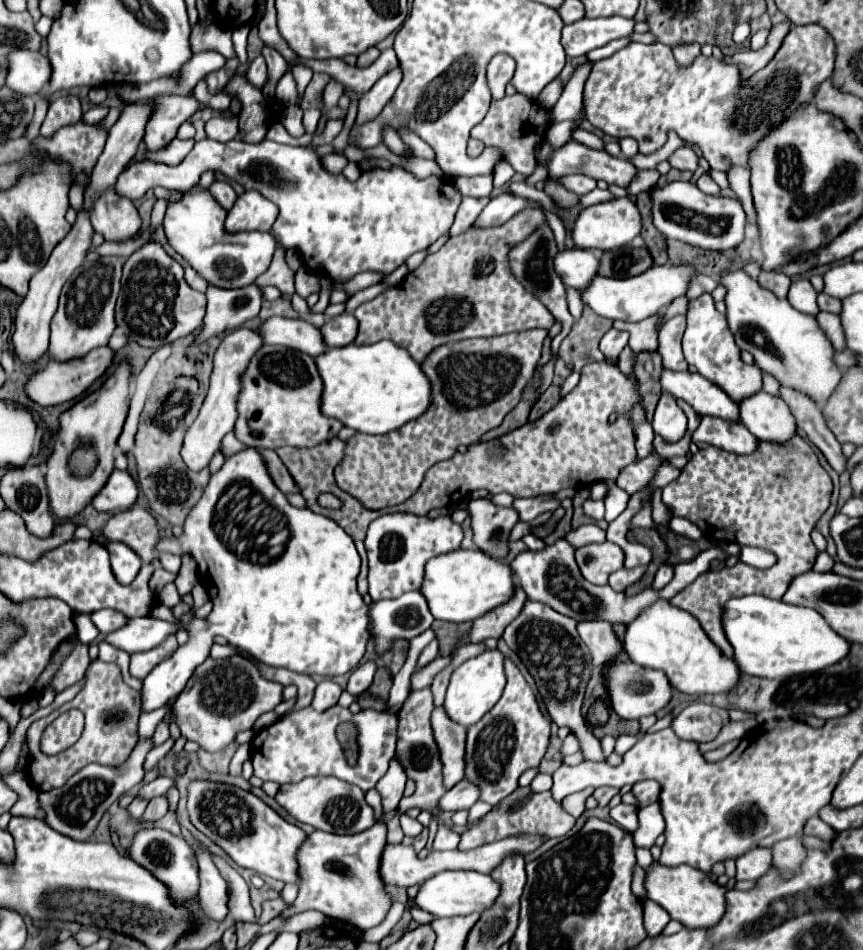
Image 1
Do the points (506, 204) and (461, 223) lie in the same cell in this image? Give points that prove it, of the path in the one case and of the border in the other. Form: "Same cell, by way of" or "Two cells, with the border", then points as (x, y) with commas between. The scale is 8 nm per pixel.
Two cells, with the border (471, 228), (471, 224), (480, 216), (480, 213), (484, 210), (484, 207), (488, 205), (492, 196)

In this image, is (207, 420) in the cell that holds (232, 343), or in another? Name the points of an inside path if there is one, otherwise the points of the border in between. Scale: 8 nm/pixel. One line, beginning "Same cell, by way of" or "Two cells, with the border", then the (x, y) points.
Same cell, by way of (220, 412)

